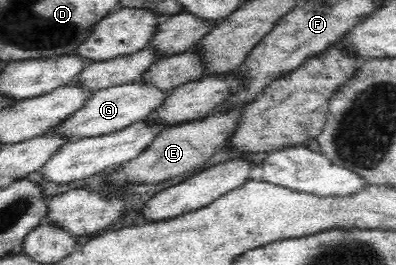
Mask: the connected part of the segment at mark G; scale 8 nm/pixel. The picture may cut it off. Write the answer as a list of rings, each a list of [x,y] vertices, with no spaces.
[[[144,82],[125,83],[95,90],[79,111],[74,111],[73,115],[69,115],[65,121],[47,132],[71,141],[113,133],[132,123],[145,120],[149,113],[161,107],[160,103],[168,93],[169,90],[163,91],[157,90],[156,87],[145,86]]]

